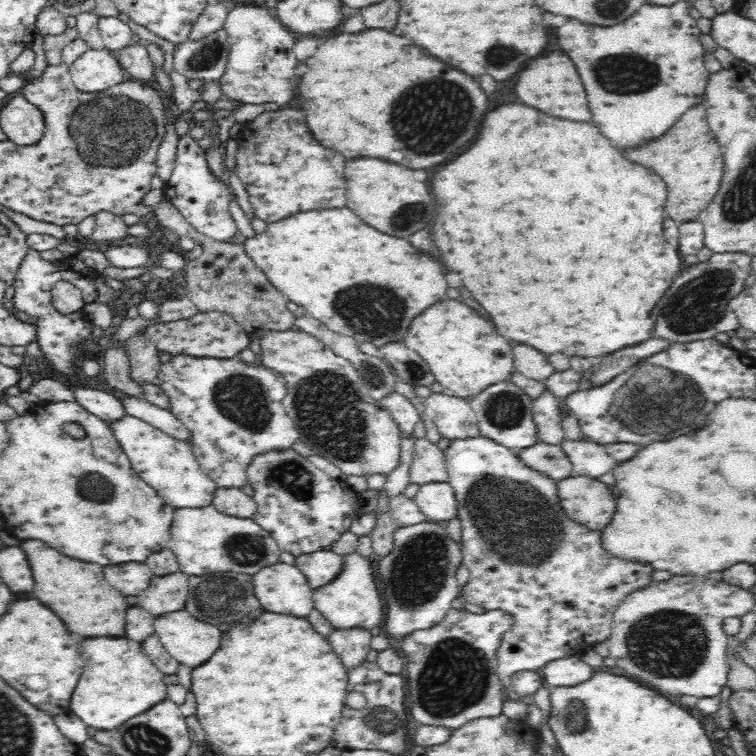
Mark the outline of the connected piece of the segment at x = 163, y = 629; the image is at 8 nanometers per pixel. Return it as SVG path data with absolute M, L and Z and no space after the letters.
M180 610L180 612L170 612L168 616L156 618L156 636L160 638L160 642L164 644L164 648L168 650L169 654L179 663L194 668L194 666L200 666L202 662L206 662L220 648L222 630L218 630L212 624L198 622L188 612Z

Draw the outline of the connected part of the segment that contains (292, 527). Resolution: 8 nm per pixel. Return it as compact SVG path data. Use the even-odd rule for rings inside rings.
M282 447L280 450L264 449L253 454L248 461L245 475L247 483L252 486L251 497L258 505L253 519L278 541L282 552L288 551L295 556L330 548L332 540L348 531L352 520L364 510L362 494L352 490L344 480L330 478L326 472L318 469L292 447Z

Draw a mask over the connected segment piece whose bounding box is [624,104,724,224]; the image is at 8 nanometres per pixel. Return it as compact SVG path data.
M701 104L689 108L674 124L668 136L664 136L656 144L650 144L648 148L626 152L624 158L646 168L664 182L664 214L678 224L695 221L700 212L710 205L724 178L724 160L720 154L720 145L710 132L706 111Z

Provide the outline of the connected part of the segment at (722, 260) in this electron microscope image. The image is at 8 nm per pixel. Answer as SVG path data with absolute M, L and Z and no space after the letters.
M748 251L712 253L706 262L685 265L652 312L658 336L664 336L671 343L688 343L736 330L739 320L729 309L729 302L744 290L748 276L754 271L753 255Z

